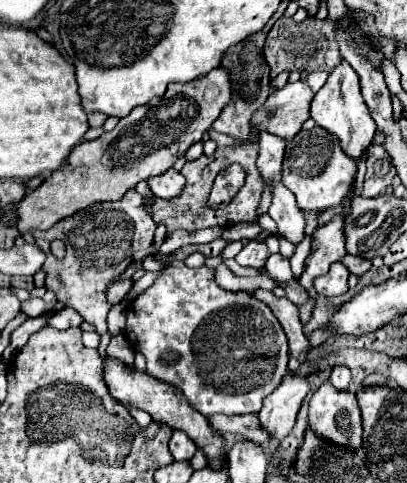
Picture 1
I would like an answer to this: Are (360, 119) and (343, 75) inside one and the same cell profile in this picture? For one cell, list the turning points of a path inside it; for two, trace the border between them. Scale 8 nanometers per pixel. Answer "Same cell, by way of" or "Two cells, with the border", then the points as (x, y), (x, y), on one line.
Same cell, by way of (349, 96)

